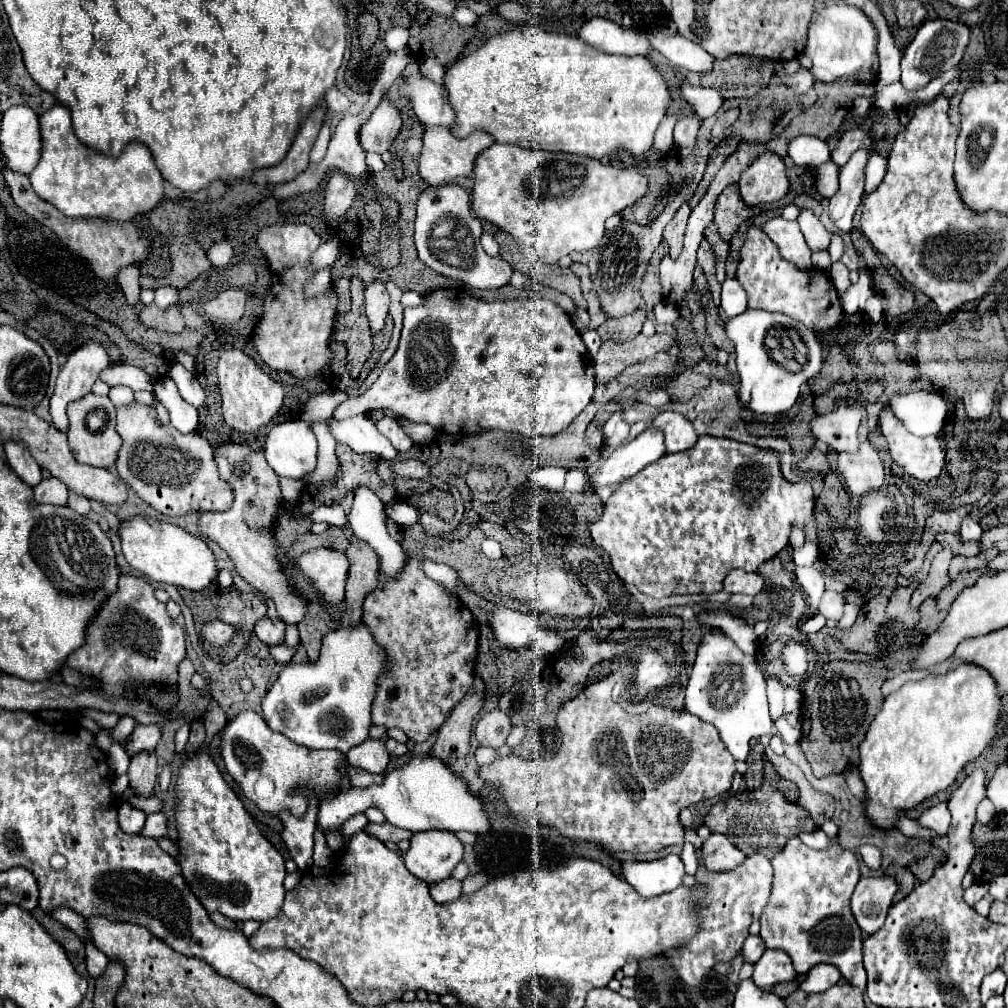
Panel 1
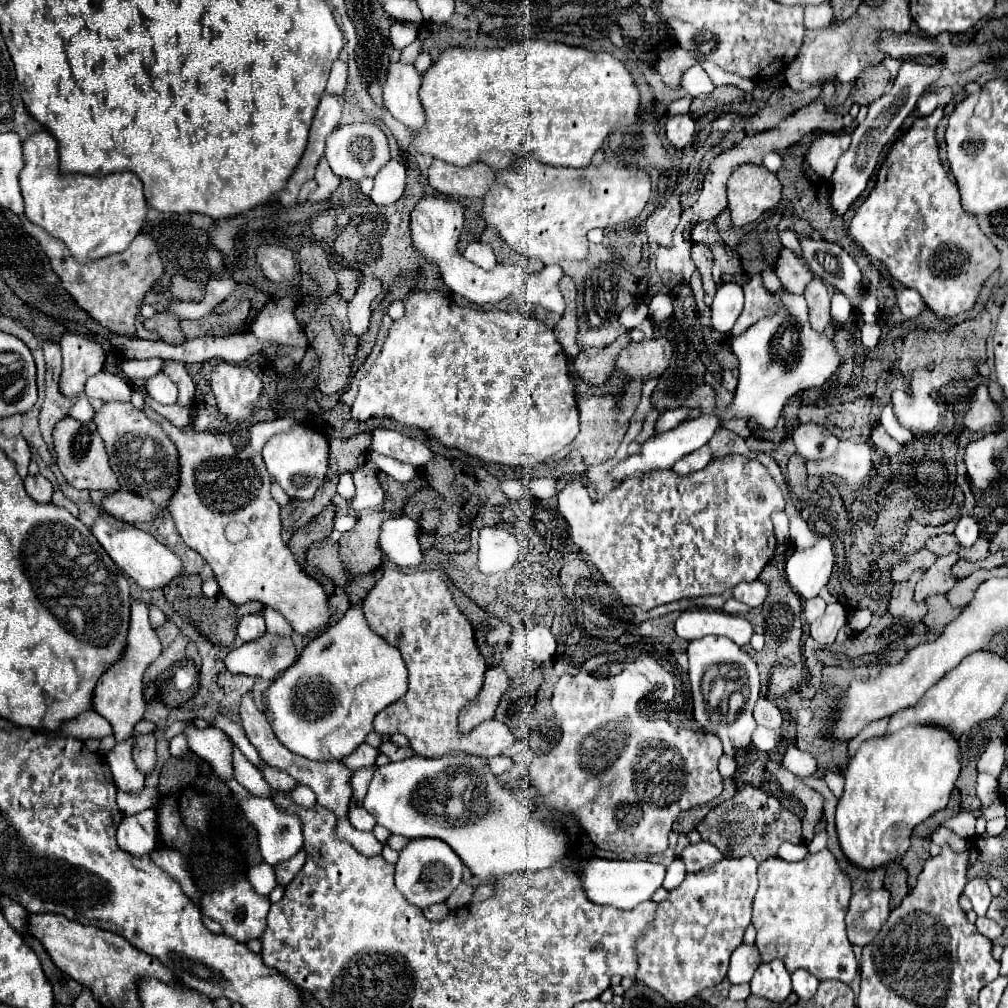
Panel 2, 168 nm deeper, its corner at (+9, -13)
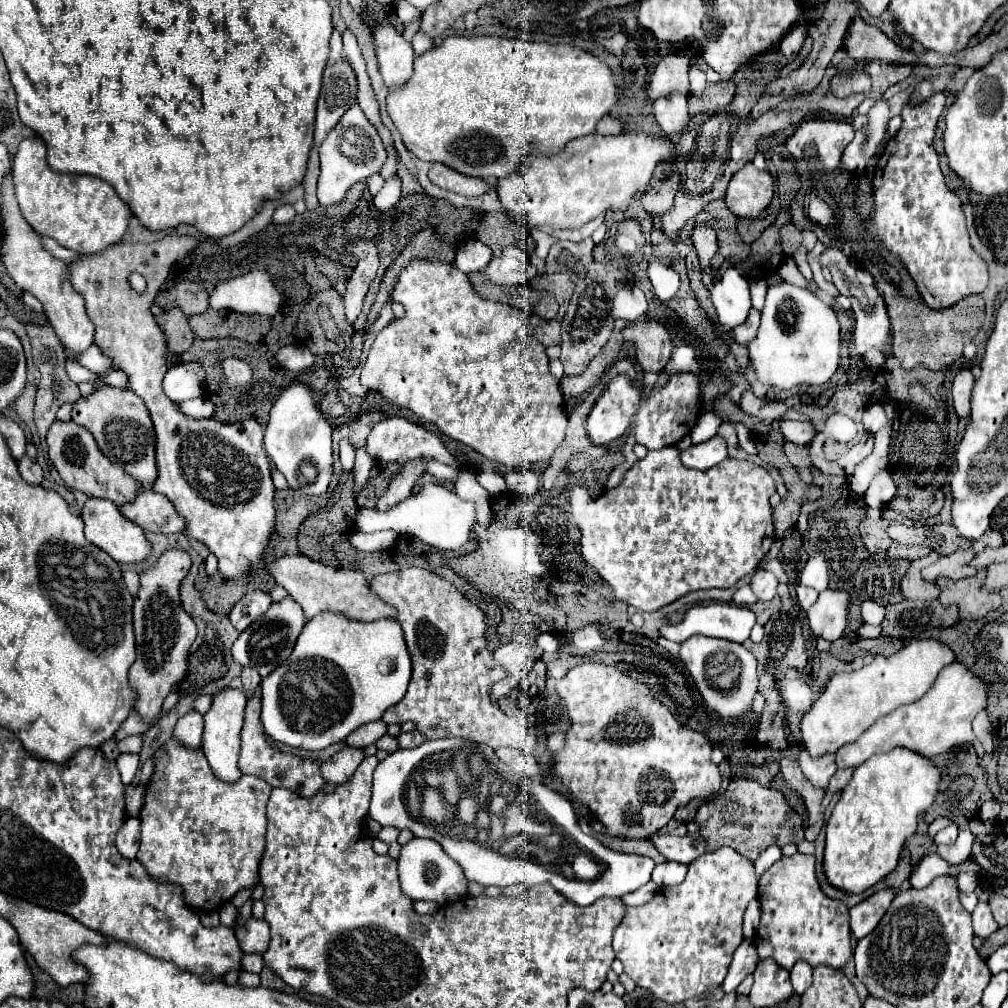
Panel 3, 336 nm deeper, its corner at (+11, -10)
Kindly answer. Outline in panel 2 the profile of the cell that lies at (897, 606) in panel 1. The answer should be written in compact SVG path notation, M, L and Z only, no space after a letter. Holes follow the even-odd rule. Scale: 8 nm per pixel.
M910 580L894 586L892 598L890 598L890 608L888 608L888 612L892 616L900 616L900 618L906 618L912 622L918 622L926 616L926 612L928 612L926 602L914 602L914 596L912 596L914 586L916 584L910 584Z

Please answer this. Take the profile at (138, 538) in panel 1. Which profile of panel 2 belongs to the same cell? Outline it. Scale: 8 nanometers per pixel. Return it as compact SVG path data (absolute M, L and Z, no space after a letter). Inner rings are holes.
M102 512L96 518L96 522L92 526L92 534L100 542L100 546L108 552L108 556L114 560L114 564L118 568L122 568L130 578L134 578L136 584L140 584L146 590L164 588L176 576L182 574L182 562L170 548L156 542L148 532L144 532L144 530L140 530L128 522L122 522L122 520L118 520L106 512Z

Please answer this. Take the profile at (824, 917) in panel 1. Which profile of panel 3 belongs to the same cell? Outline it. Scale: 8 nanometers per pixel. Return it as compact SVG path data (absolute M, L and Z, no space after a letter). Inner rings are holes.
M796 853L782 857L766 869L758 881L758 901L762 909L760 927L756 931L756 949L760 959L772 957L784 969L792 969L796 961L806 961L812 967L828 965L842 969L850 957L850 915L840 899L824 895L816 877L816 857Z

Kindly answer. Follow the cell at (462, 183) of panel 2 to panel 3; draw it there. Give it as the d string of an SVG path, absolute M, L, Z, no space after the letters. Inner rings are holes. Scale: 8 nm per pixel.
M434 163L428 171L428 179L446 189L446 191L454 191L454 193L460 193L460 195L484 195L488 193L492 187L484 181L484 179L478 179L478 177L466 177L450 167L446 167L444 163Z

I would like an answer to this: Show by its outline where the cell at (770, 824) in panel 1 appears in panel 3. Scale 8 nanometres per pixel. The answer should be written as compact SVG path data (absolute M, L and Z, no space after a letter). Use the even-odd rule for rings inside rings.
M732 779L724 795L706 801L698 809L694 821L700 825L700 835L706 839L708 851L716 851L728 845L752 861L756 861L768 845L784 847L786 843L798 845L800 841L804 841L802 819L786 803L784 795L750 779Z

